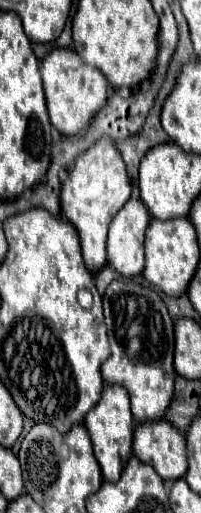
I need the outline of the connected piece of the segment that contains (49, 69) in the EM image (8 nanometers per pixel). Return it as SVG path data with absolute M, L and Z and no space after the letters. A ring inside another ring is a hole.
M73 48L51 50L43 58L43 62L39 66L39 72L41 72L43 88L45 88L49 118L61 134L71 136L71 134L79 132L83 126L87 126L91 116L107 100L107 78L97 68L87 66Z

